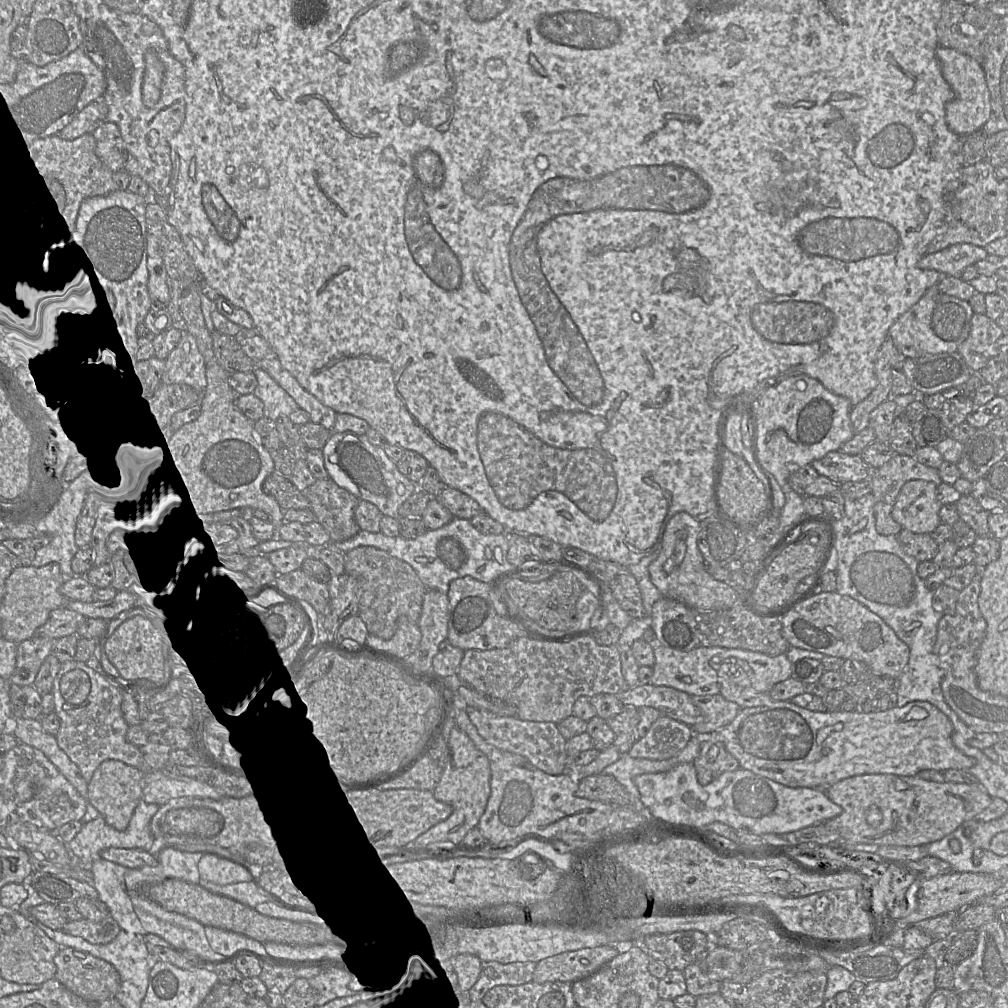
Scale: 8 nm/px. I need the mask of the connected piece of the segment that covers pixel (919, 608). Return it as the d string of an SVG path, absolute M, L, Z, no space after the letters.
M869 493L860 499L845 499L842 519L832 521L836 534L835 547L838 554L837 592L848 595L881 617L910 648L907 666L897 681L897 706L912 701L926 701L936 706L953 725L952 742L957 749L965 751L965 745L975 736L946 703L941 683L944 670L934 653L938 623L944 616L934 599L934 592L918 575L918 562L904 552L896 535L881 535L876 530L874 516L875 499Z

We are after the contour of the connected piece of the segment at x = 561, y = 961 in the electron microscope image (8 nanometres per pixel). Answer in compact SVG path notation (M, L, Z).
M604 945L550 956L536 964L532 981L573 983L591 976L618 954L614 945Z

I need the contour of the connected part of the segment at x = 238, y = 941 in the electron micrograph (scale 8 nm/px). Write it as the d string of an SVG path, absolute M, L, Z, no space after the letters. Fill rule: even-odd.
M205 926L205 933L211 948L226 958L234 958L240 952L252 952L260 958L268 956L263 943L242 934L211 926Z

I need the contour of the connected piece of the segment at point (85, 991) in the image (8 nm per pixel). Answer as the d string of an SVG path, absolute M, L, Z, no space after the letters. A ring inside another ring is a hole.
M61 947L54 957L57 979L69 991L89 1002L115 998L121 979L109 962L71 947Z

